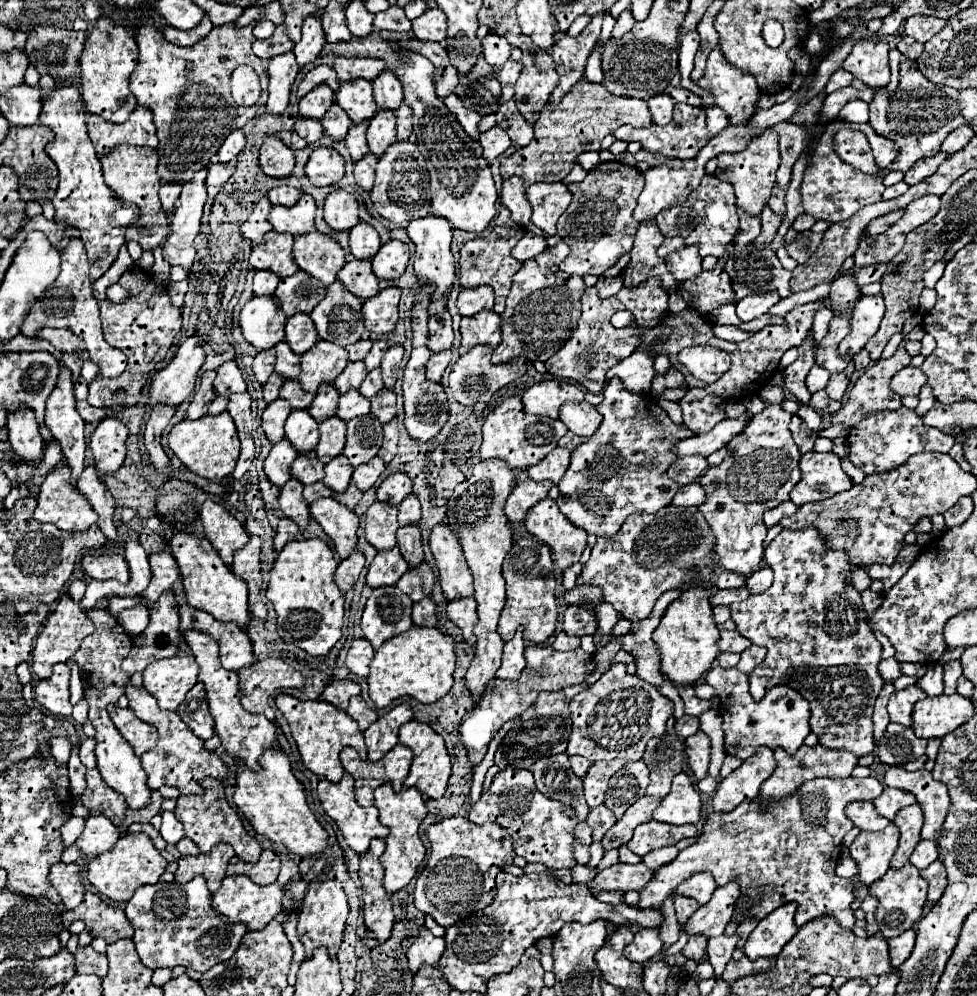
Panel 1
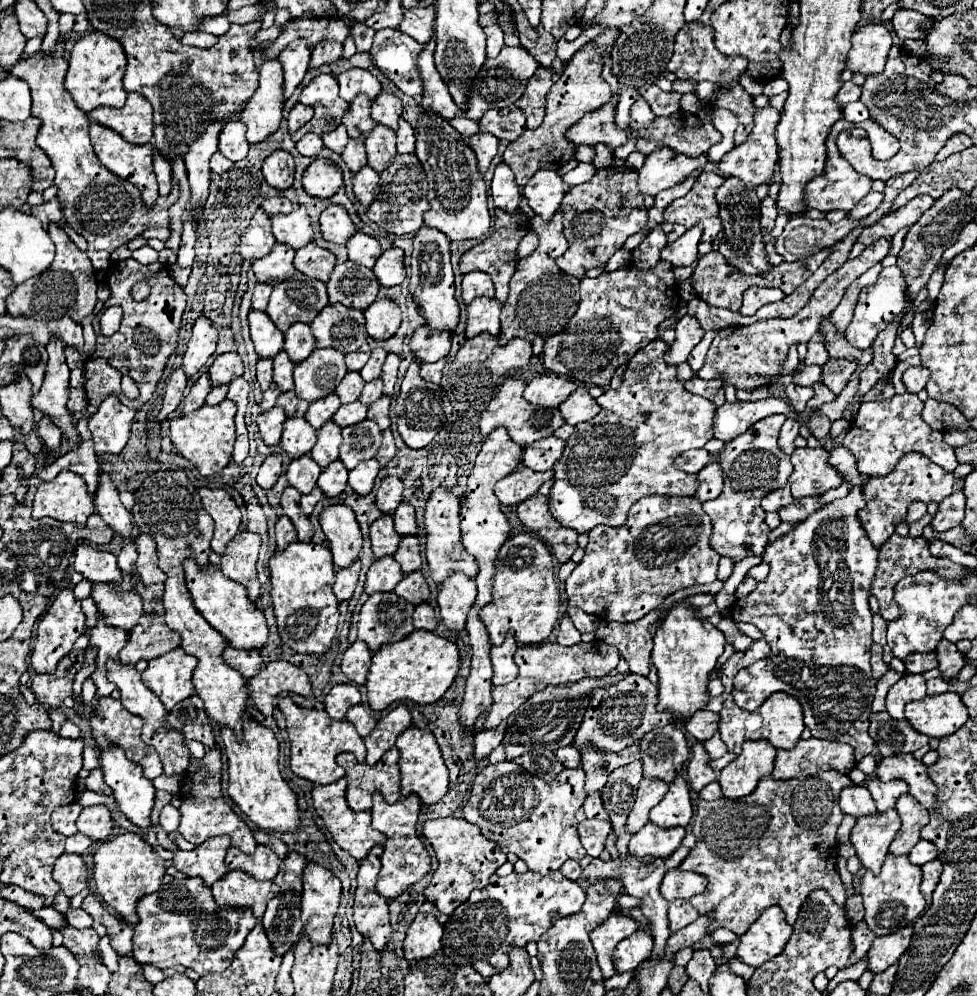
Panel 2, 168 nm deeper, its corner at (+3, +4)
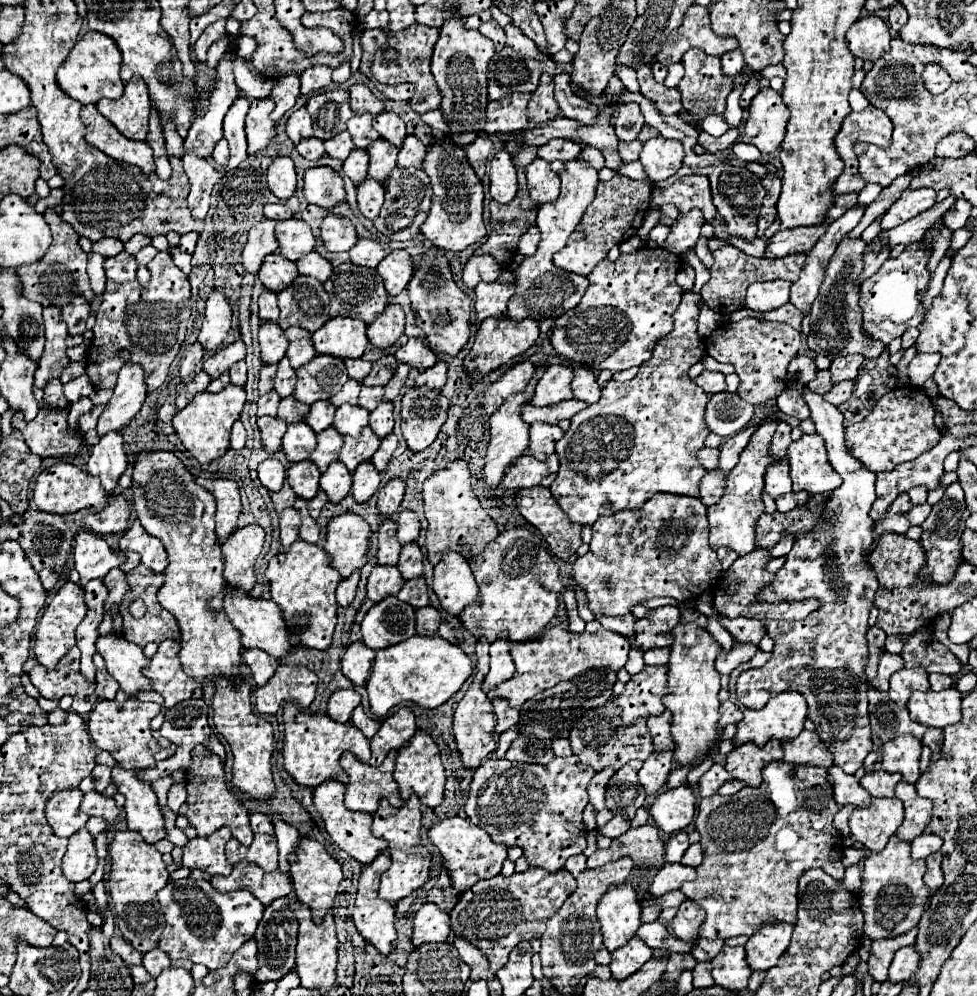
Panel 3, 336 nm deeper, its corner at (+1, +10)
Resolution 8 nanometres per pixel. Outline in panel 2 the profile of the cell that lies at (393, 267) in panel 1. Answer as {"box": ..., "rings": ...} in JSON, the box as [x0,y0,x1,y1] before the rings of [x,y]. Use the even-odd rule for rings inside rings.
{"box":[374,248,406,288],"rings":[[[390,248],[390,250],[382,252],[380,258],[376,260],[374,274],[382,286],[390,288],[390,286],[402,284],[402,280],[406,278],[404,252],[400,248]]]}

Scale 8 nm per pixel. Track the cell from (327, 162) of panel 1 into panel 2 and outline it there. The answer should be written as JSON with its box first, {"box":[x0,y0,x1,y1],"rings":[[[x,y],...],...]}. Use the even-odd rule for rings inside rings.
{"box":[304,158,342,198],"rings":[[[326,158],[314,160],[304,172],[304,190],[316,198],[330,198],[342,186],[342,170]]]}

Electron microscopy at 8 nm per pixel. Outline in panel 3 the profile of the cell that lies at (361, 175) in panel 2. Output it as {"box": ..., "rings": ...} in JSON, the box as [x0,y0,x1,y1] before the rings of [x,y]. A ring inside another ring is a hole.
{"box":[358,178,384,220],"rings":[[[372,178],[364,180],[358,188],[358,208],[364,218],[374,220],[380,214],[382,202],[384,202],[384,186]]]}

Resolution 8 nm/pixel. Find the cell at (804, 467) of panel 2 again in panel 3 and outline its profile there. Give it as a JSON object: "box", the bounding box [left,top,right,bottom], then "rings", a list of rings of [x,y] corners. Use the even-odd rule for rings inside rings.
{"box":[788,434,840,494],"rings":[[[818,434],[802,436],[788,446],[790,476],[794,492],[806,490],[808,494],[832,492],[840,486],[840,476],[830,466],[824,440]]]}

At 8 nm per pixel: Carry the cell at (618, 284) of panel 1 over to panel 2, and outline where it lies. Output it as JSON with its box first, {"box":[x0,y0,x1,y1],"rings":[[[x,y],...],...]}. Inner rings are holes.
{"box":[606,250,630,272],"rings":[[[618,250],[618,252],[608,260],[608,264],[606,264],[606,272],[620,270],[620,268],[624,268],[624,266],[628,266],[628,264],[630,264],[630,252],[626,252],[626,250]]]}

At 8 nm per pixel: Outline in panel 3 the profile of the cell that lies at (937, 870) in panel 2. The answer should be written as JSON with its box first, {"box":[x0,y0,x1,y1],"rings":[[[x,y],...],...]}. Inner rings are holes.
{"box":[924,852,944,890],"rings":[[[934,852],[930,858],[926,858],[928,870],[924,874],[924,882],[930,890],[938,890],[944,882],[944,874],[942,874],[942,854]]]}

